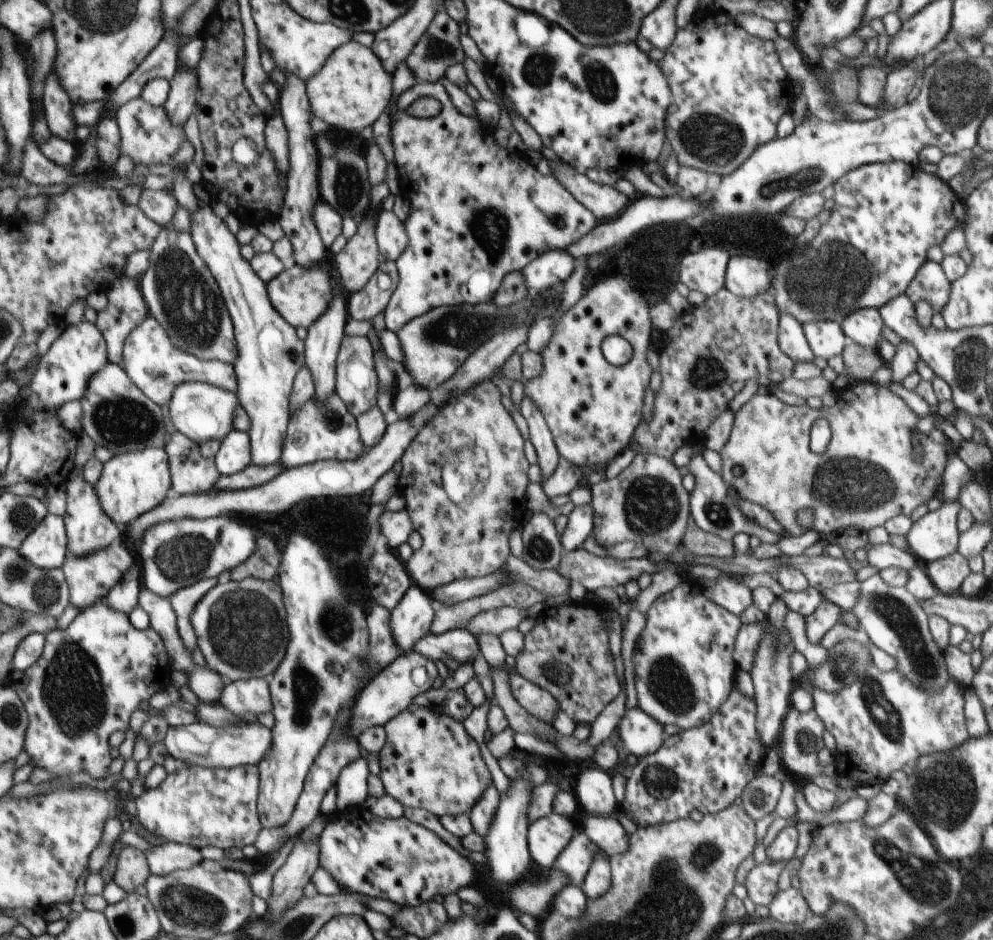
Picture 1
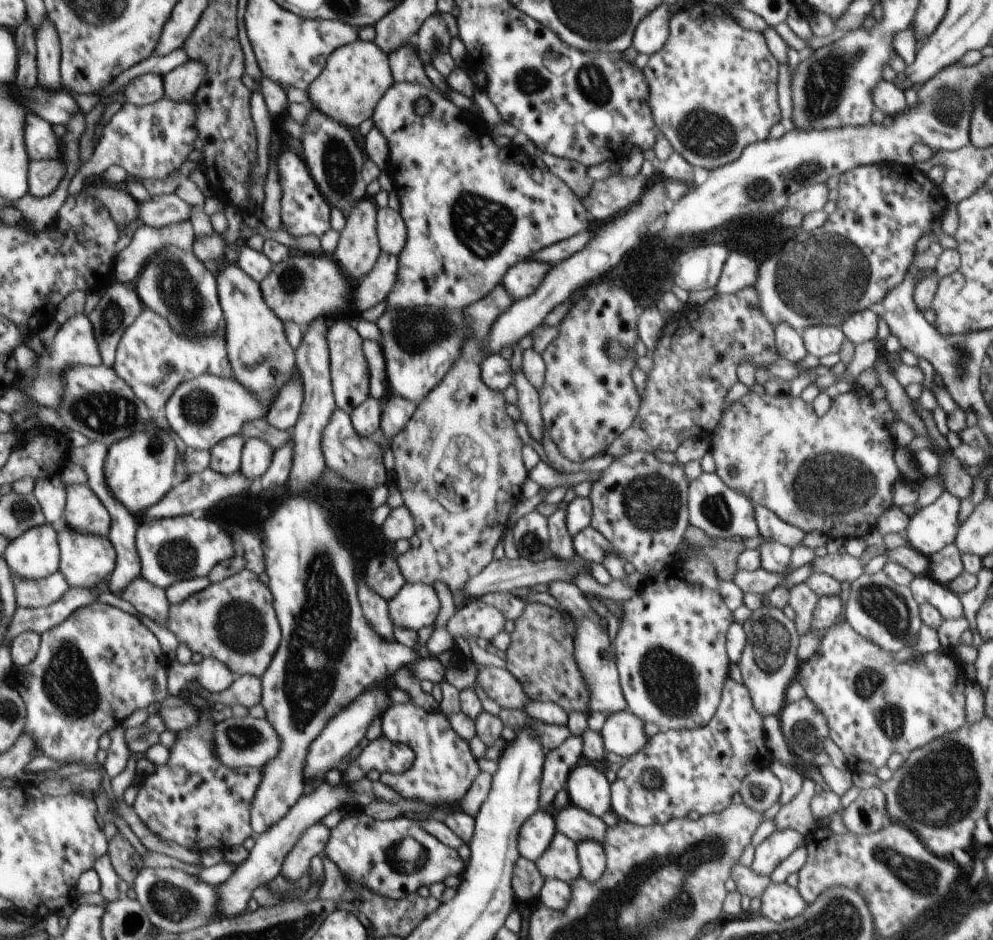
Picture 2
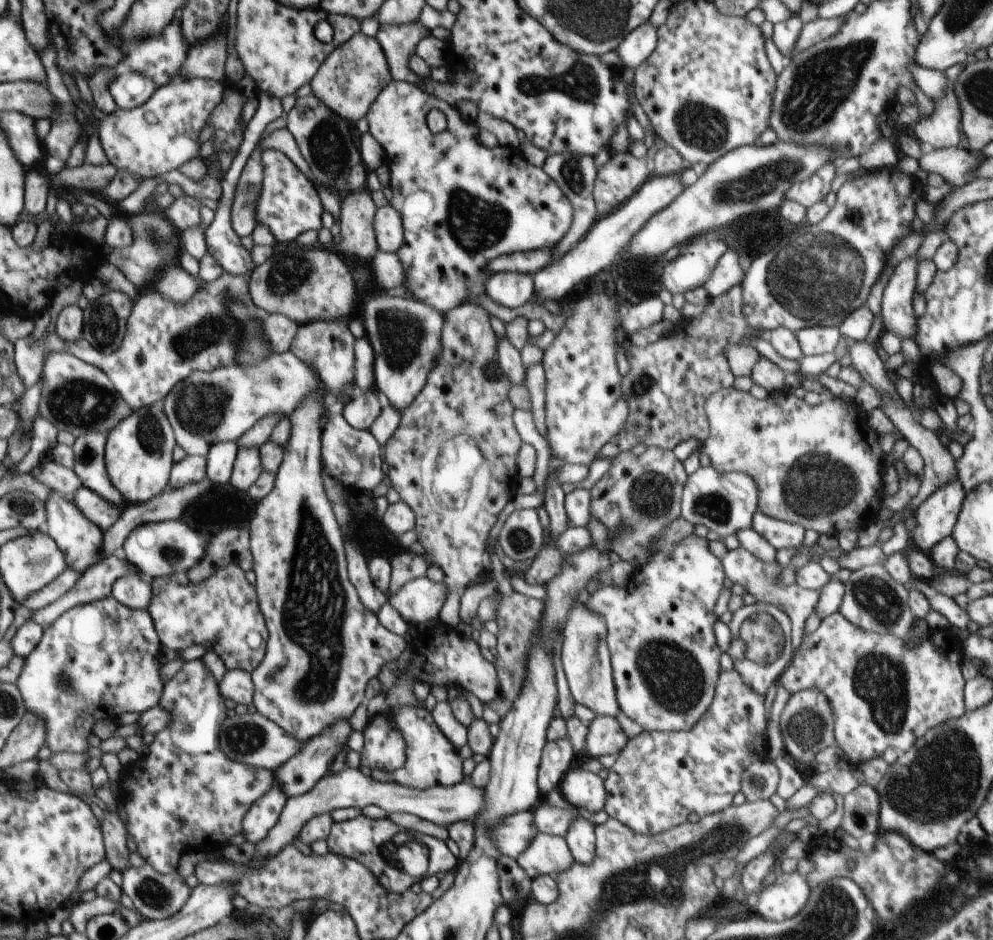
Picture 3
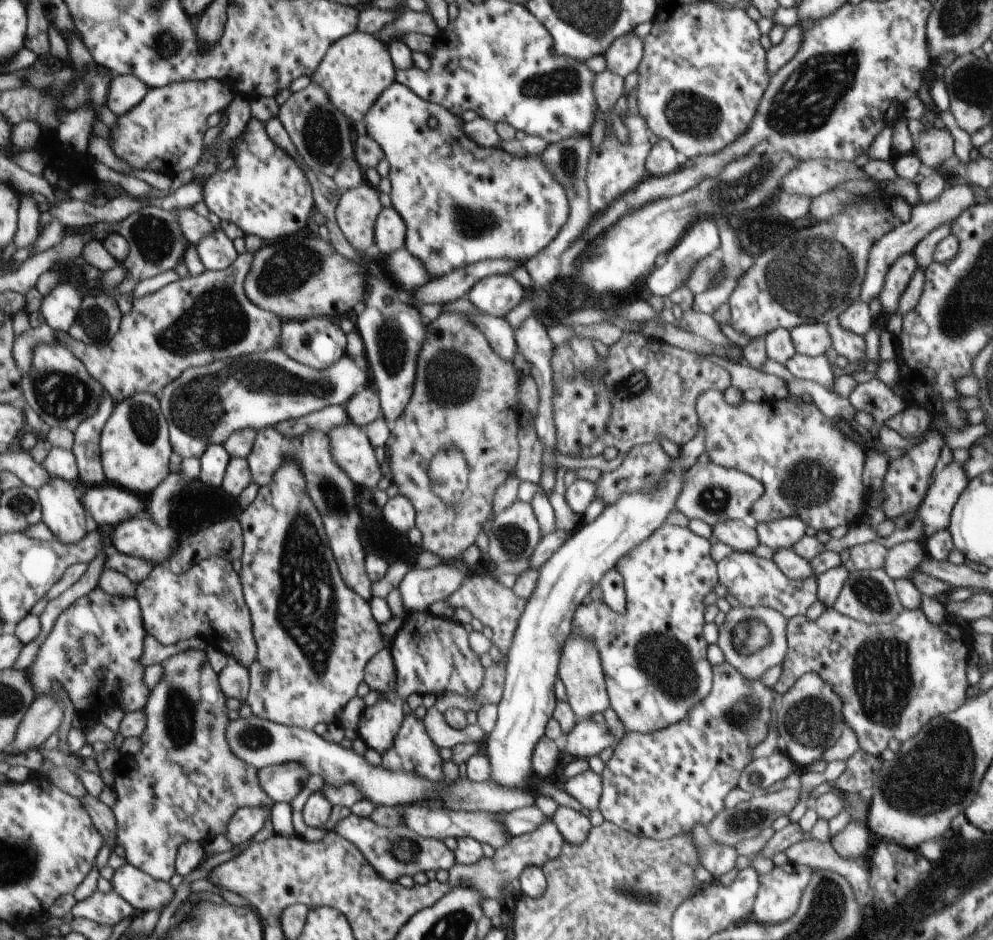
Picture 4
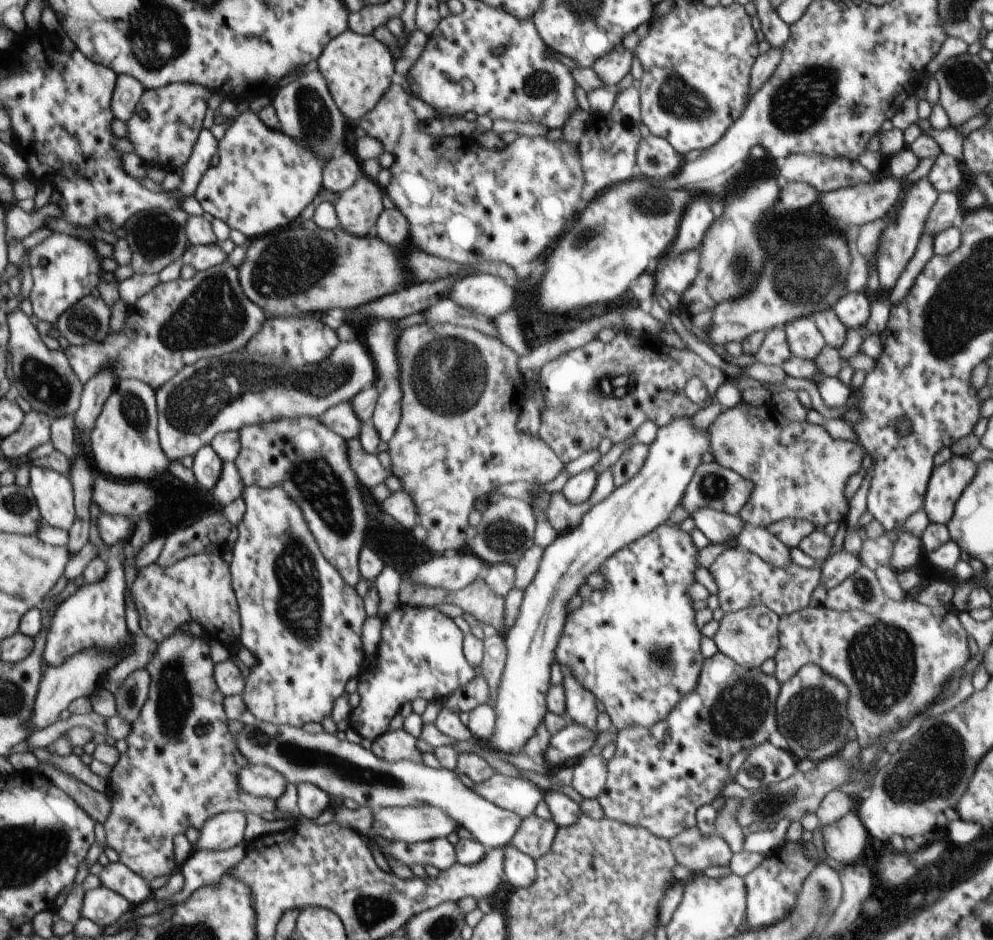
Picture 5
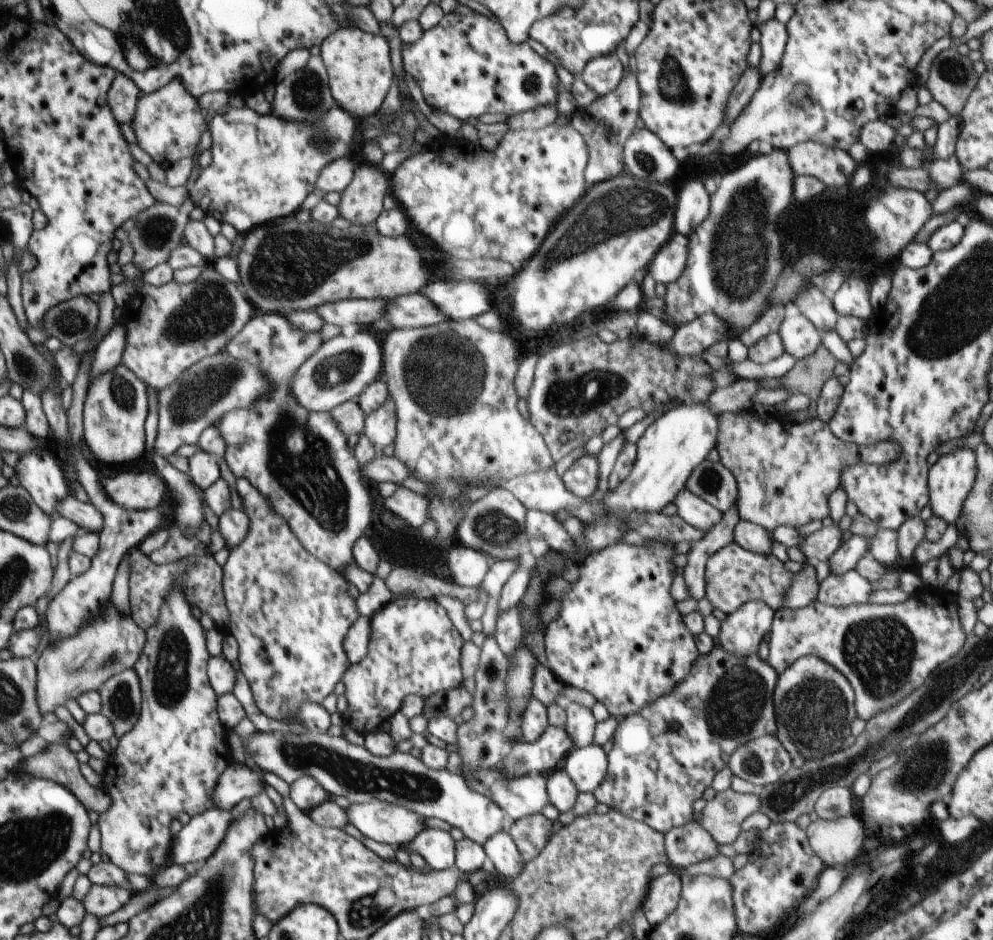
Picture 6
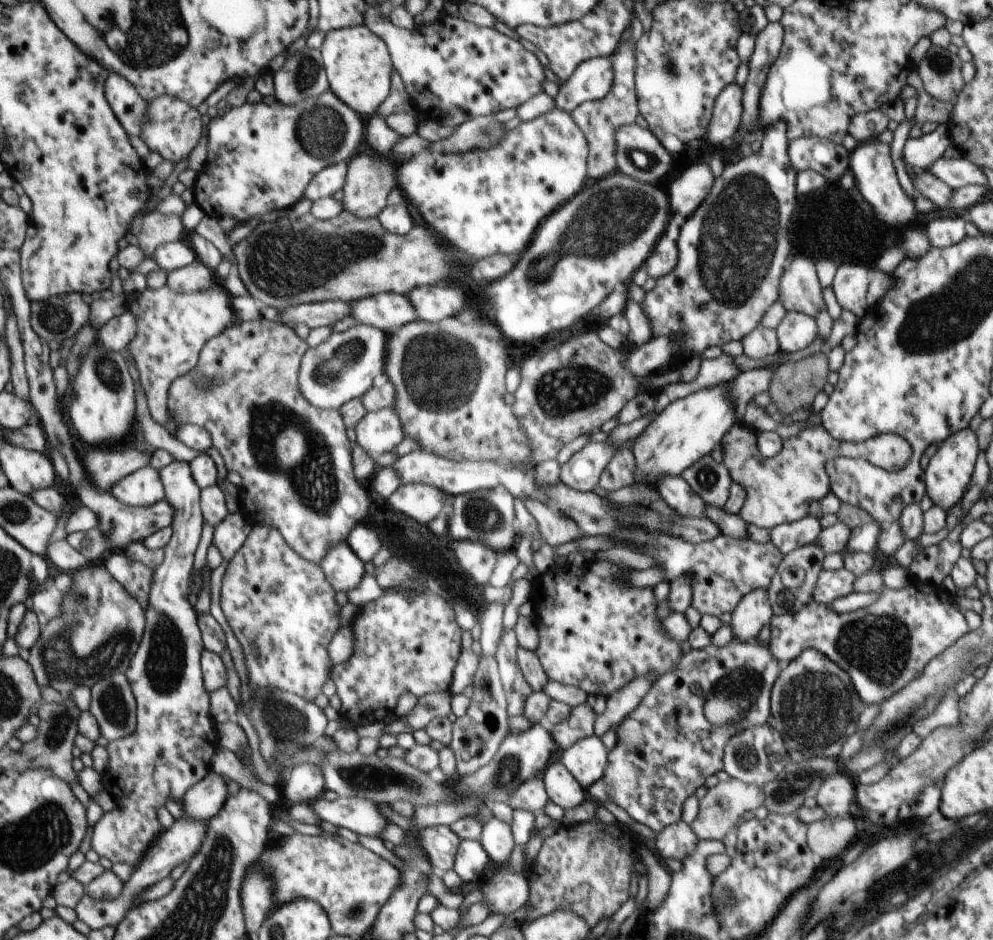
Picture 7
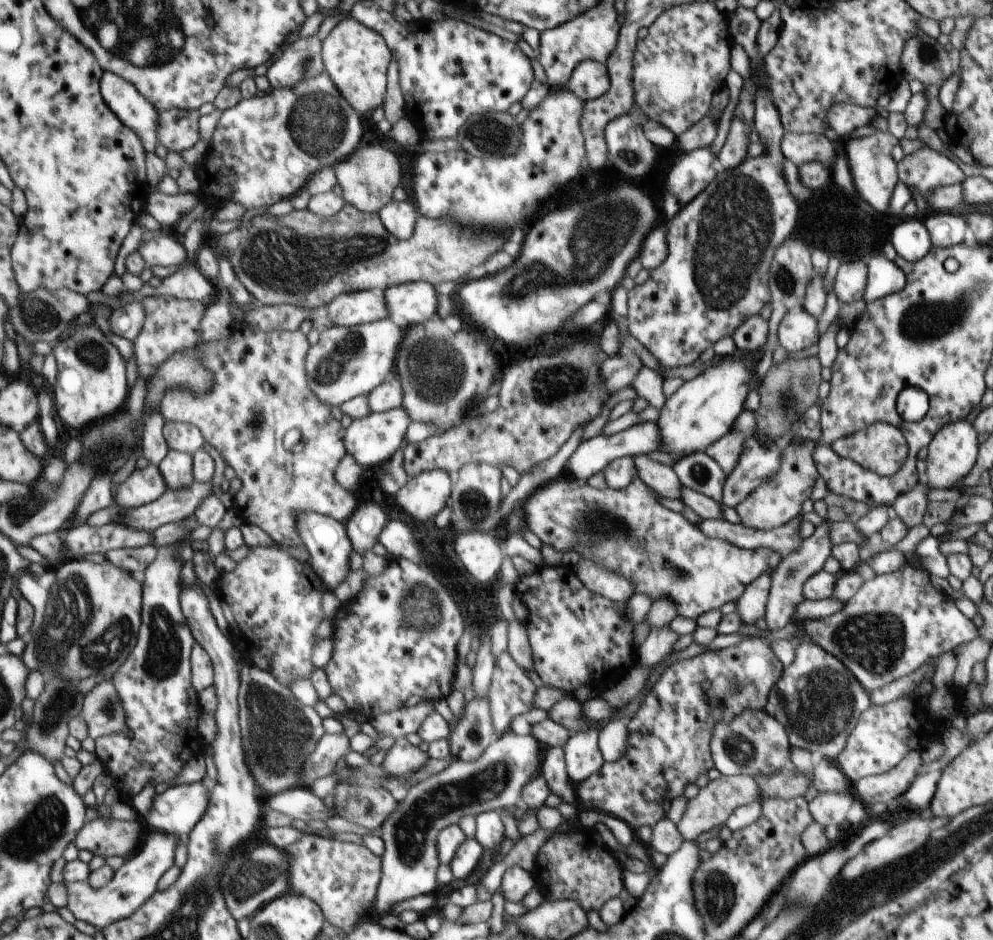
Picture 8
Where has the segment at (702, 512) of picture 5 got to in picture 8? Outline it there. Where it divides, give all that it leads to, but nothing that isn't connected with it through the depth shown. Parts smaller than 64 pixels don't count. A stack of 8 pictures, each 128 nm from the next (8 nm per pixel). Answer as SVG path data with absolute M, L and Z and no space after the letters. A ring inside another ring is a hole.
M646 455L632 456L637 476L658 495L666 498L683 498L683 484L674 472L673 466L654 462Z

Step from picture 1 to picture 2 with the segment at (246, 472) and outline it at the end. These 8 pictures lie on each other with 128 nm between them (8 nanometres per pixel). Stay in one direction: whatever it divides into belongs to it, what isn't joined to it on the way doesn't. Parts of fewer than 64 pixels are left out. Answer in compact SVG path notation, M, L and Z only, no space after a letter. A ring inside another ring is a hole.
M206 468L203 472L179 479L176 484L176 489L169 492L163 501L156 502L155 506L152 506L143 513L141 519L138 519L138 523L147 519L160 520L203 513L225 498L242 494L242 492L250 489L255 489L256 484L256 481L250 480L250 478L246 478L246 476L242 476L240 473L224 476L218 474L218 472L214 472L210 468Z

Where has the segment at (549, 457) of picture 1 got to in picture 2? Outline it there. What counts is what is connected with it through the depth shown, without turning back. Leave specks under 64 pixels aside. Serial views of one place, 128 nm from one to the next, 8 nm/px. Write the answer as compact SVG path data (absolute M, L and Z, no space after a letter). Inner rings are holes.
M513 372L512 384L518 394L518 408L522 414L522 421L527 425L530 436L536 442L542 442L544 436L544 422L541 416L541 406L538 391L524 377L524 372Z

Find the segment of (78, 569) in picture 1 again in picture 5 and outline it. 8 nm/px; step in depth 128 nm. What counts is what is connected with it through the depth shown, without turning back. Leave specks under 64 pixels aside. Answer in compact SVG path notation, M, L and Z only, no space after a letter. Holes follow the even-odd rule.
M33 463L30 466L29 488L38 500L44 523L70 531L78 517L71 480L59 471Z

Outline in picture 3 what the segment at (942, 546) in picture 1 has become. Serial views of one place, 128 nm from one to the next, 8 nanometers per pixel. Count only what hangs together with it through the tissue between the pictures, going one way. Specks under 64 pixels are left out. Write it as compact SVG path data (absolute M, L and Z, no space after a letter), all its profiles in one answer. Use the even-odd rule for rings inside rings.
M960 478L940 486L915 510L916 526L910 533L911 546L928 554L942 538L952 535L965 491Z

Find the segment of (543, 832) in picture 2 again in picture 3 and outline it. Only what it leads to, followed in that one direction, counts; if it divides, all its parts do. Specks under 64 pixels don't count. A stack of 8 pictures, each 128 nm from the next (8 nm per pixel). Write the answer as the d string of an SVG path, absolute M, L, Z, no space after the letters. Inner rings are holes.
M533 811L514 813L505 817L491 833L502 855L519 857L538 834L534 826Z

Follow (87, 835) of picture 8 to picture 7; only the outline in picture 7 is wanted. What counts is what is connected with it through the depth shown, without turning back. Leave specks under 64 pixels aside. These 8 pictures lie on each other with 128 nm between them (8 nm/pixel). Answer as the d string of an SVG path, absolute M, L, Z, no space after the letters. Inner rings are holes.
M173 460L168 466L162 468L158 471L162 476L163 487L166 488L166 498L165 500L172 504L174 508L174 520L171 526L173 527L172 538L166 546L164 546L164 560L157 568L154 568L154 584L151 586L151 593L146 607L144 607L145 612L145 630L143 633L143 638L141 639L141 645L139 646L139 651L132 658L131 667L129 670L126 670L125 676L128 678L128 684L130 684L130 690L136 700L136 720L137 726L135 732L120 738L119 740L110 741L108 746L106 746L106 752L108 752L108 765L107 771L110 772L110 776L116 780L117 786L112 786L114 788L114 799L117 801L117 809L112 810L111 812L105 813L100 821L93 827L92 830L92 849L100 855L100 857L107 858L110 862L114 863L124 863L136 868L143 861L143 858L146 856L147 851L152 846L152 840L160 834L163 824L159 822L158 810L166 807L167 802L170 799L174 799L176 802L180 802L185 798L188 790L191 790L196 784L199 784L207 775L210 773L211 759L216 753L216 732L214 732L214 724L212 724L212 718L210 718L210 708L211 708L211 697L208 696L207 688L203 684L203 670L202 670L202 655L204 648L202 648L202 632L198 626L198 620L196 620L197 612L194 611L194 608L190 606L188 602L188 584L190 584L190 574L192 574L192 566L194 566L194 552L198 548L198 542L200 542L200 534L202 534L202 524L204 524L204 518L200 508L200 498L202 497L202 490L199 488L198 484L194 481L194 478L191 474L190 464L188 462L178 462L178 460Z

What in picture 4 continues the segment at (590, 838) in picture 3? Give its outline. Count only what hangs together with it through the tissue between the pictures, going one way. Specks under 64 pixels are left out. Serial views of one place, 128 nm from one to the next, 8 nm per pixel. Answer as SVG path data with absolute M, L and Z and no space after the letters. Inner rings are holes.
M558 806L550 819L562 834L563 840L574 845L582 845L593 828L586 812L578 812L567 806Z

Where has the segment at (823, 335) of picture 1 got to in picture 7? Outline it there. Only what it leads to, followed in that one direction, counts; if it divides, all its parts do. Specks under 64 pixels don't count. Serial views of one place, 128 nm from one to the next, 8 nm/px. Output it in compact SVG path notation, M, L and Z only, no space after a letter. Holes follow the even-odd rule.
M795 311L787 312L776 332L779 348L783 353L808 349L818 336L816 320Z

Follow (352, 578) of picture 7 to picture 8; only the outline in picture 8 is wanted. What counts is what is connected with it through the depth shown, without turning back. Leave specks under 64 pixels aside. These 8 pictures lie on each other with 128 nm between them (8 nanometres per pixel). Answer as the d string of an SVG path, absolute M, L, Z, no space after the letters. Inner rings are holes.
M308 511L297 517L297 529L310 554L310 569L321 578L328 590L334 591L350 572L350 554L352 554L353 546L345 525L332 517Z

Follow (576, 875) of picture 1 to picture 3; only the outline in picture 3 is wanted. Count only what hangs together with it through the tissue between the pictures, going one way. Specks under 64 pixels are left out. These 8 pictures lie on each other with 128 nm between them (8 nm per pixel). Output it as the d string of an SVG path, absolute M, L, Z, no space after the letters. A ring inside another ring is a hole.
M548 833L536 834L530 846L516 860L532 879L544 875L554 877L575 862L566 839Z

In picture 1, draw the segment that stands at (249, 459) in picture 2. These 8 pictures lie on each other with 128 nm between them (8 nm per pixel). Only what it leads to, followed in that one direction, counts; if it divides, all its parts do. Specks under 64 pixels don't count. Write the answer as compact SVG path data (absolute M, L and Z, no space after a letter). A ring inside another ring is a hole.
M198 200L198 208L190 214L189 233L194 237L200 258L218 280L234 320L235 339L239 347L239 356L233 364L238 376L235 393L250 419L247 433L251 439L251 462L268 466L281 460L287 426L292 419L290 395L293 382L297 372L305 366L305 342L297 337L296 329L272 306L267 283L256 274L251 262L242 257L239 239L214 213L211 203Z

